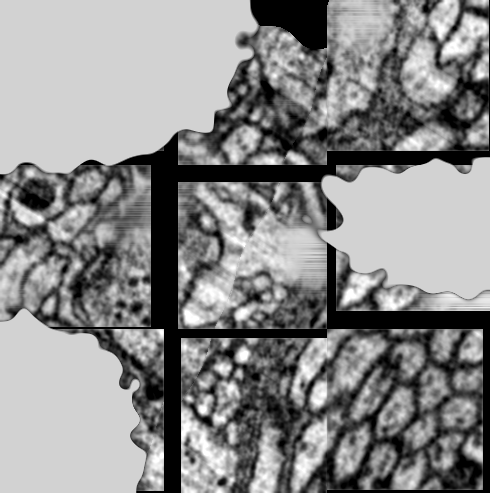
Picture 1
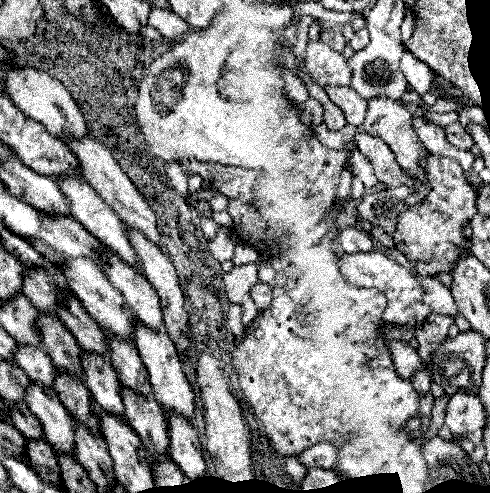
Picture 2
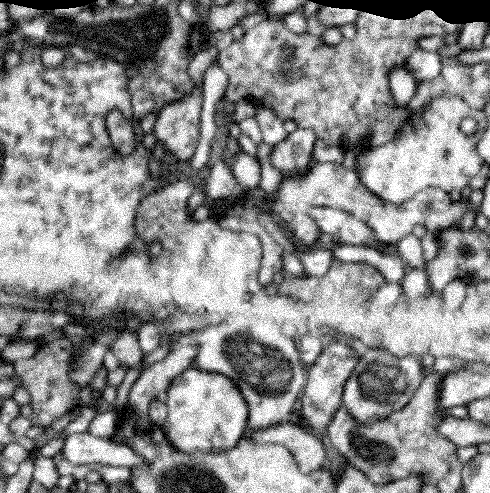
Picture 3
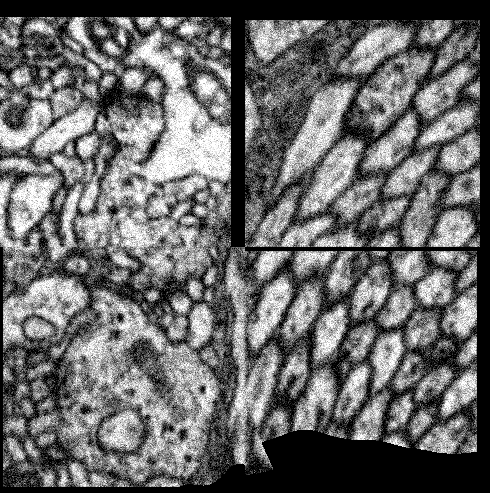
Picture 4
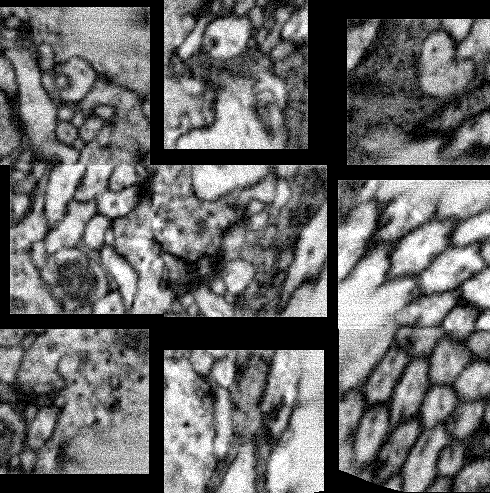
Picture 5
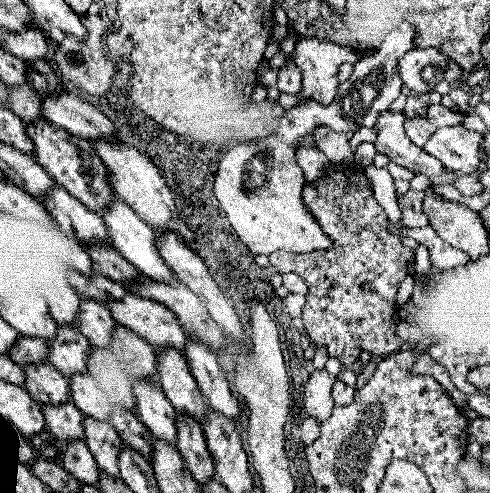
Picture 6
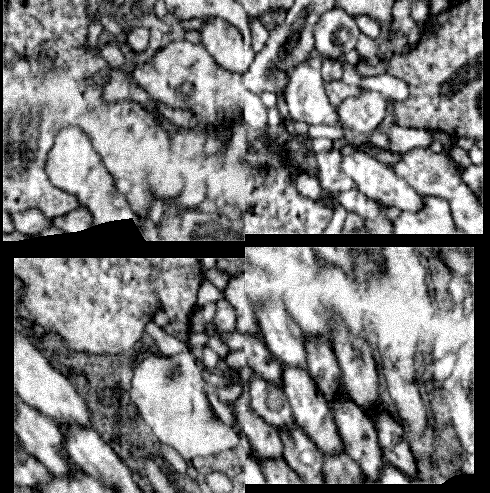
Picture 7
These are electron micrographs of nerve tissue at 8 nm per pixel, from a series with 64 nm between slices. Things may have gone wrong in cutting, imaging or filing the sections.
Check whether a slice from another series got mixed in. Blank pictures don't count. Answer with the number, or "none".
3

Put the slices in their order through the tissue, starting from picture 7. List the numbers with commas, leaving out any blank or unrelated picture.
7, 6, 4, 1, 2, 5

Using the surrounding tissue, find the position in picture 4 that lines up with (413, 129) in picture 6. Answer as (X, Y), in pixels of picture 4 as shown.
(70, 100)

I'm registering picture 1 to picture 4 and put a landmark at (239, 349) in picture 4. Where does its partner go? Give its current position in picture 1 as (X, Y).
(264, 437)

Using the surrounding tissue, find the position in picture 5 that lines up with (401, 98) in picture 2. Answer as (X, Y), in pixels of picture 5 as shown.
(53, 169)

